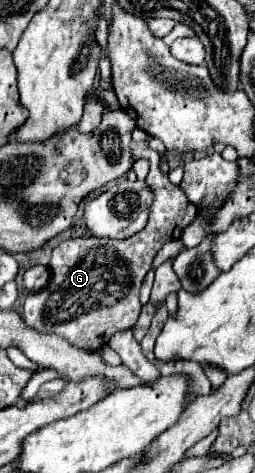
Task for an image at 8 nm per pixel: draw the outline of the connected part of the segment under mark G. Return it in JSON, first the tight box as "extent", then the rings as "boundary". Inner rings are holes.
{"extent":[22,141,198,351],"boundary":[[[132,141],[132,155],[134,159],[142,157],[150,161],[146,183],[154,191],[154,203],[150,207],[148,225],[124,241],[94,239],[94,235],[62,241],[54,247],[48,263],[48,285],[28,295],[22,309],[22,319],[28,327],[38,333],[56,333],[84,351],[98,351],[114,333],[136,325],[136,317],[140,315],[140,283],[156,253],[168,239],[180,239],[184,227],[198,217],[196,207],[188,201],[182,187],[168,181],[168,175],[160,167],[160,155],[152,151],[146,141]]]}

